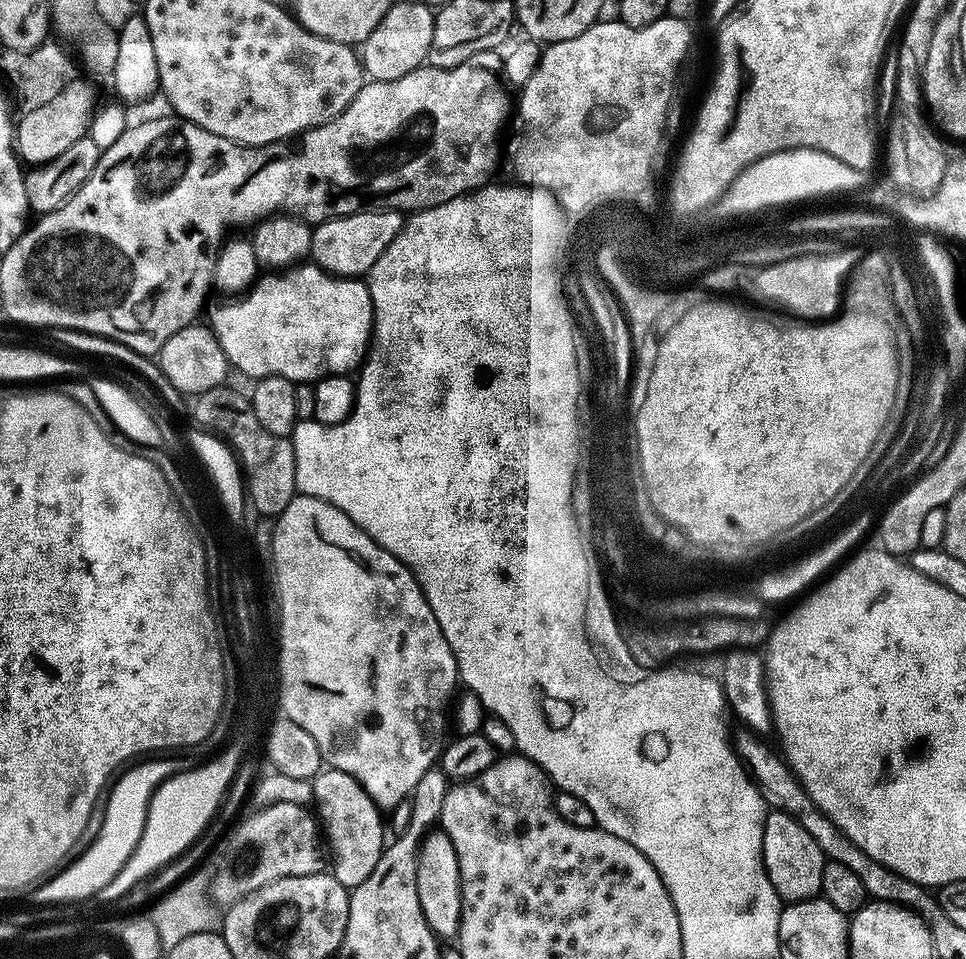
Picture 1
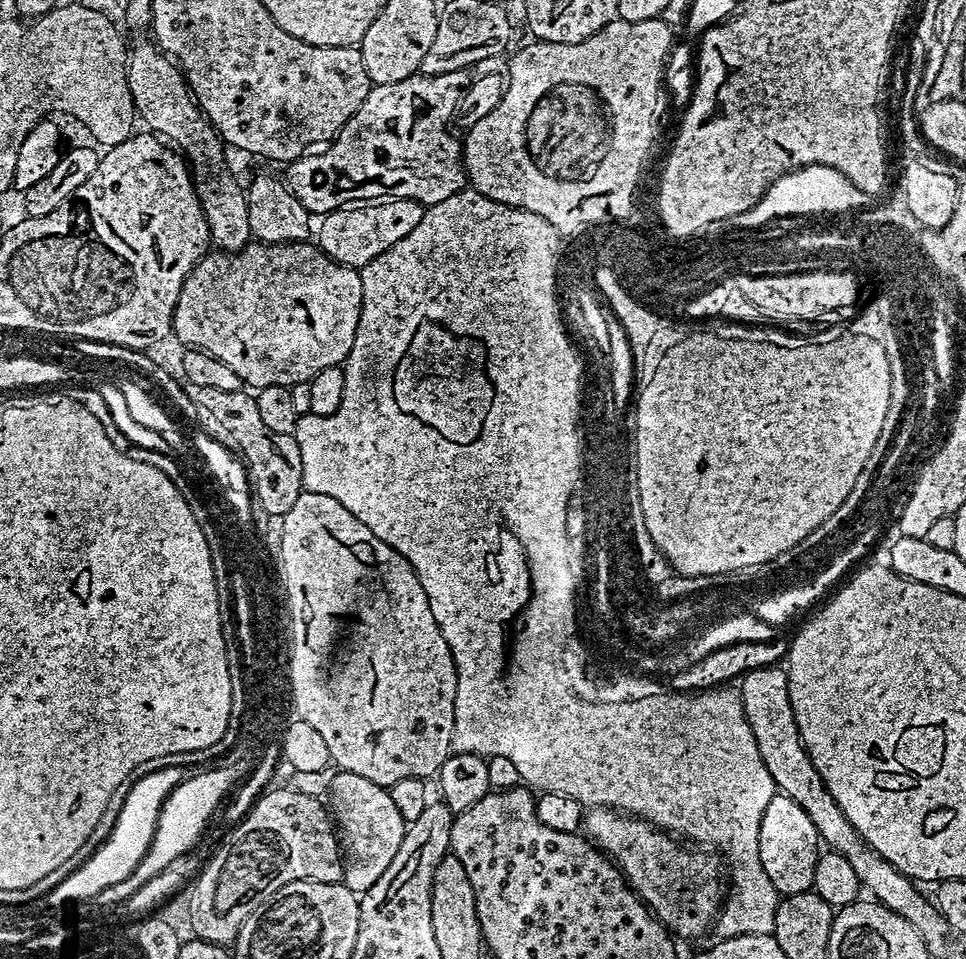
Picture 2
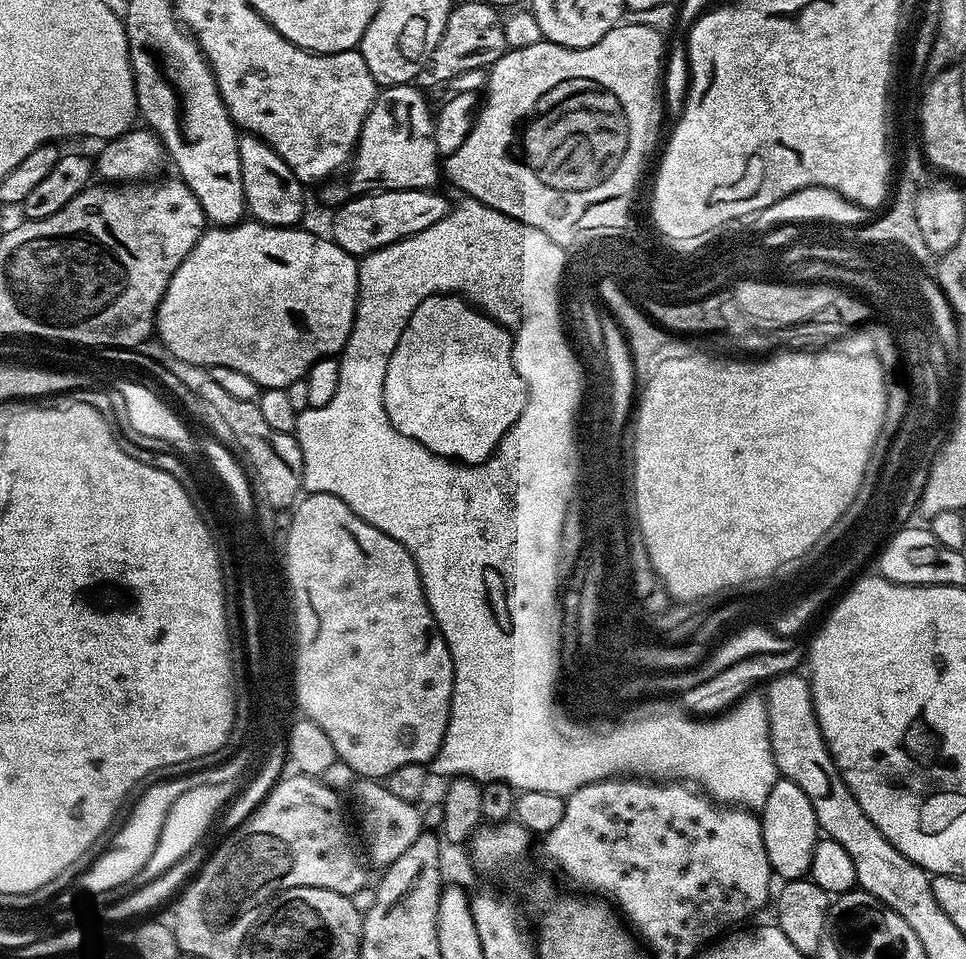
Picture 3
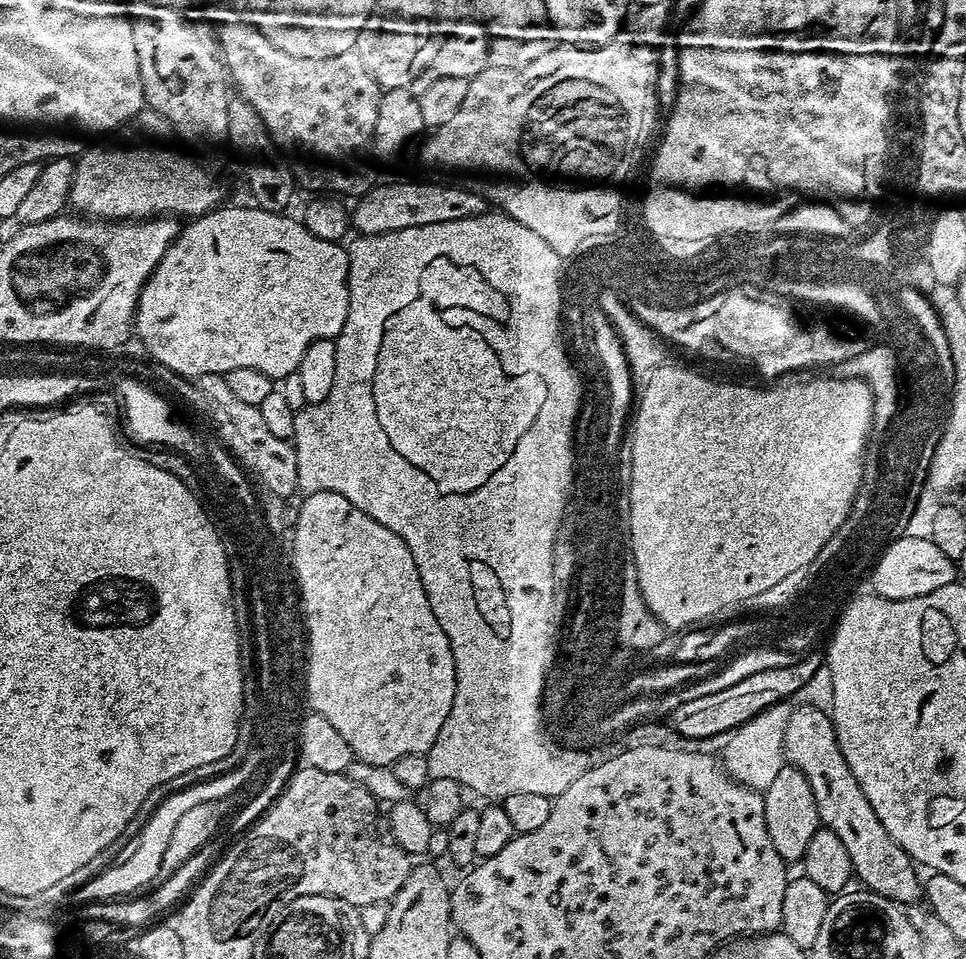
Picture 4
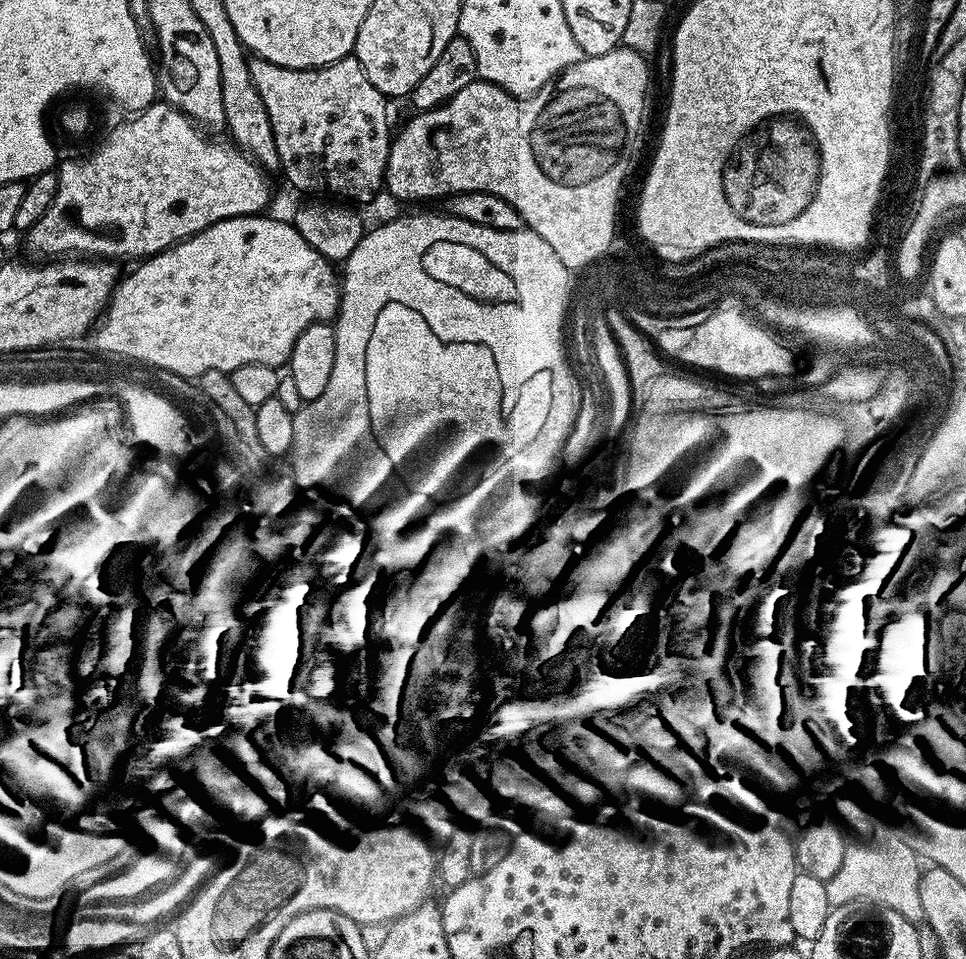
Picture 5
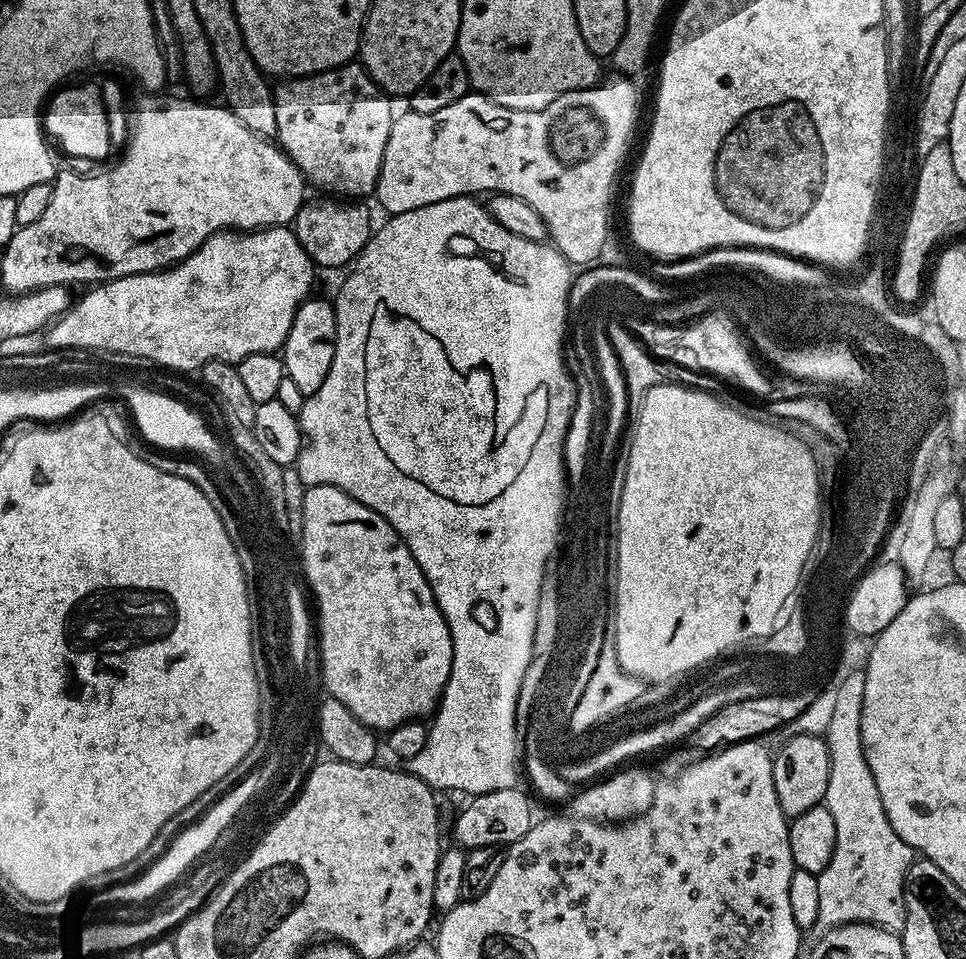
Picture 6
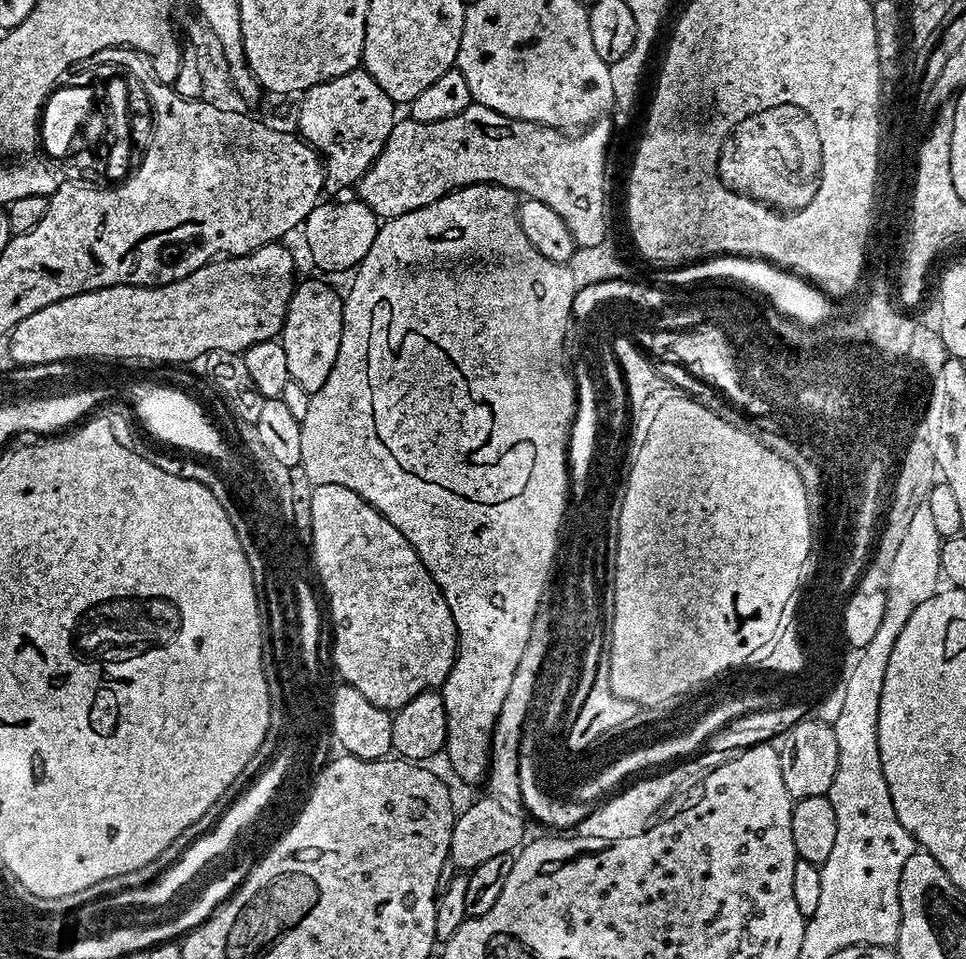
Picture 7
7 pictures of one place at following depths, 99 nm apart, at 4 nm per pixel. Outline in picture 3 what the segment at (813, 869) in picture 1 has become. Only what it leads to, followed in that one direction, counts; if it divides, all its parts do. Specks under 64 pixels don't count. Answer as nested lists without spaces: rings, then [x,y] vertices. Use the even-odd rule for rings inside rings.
[[[783,778],[777,779],[759,817],[762,842],[766,846],[766,858],[773,873],[779,879],[781,876],[781,881],[784,882],[805,879],[812,871],[814,846],[821,835],[816,824],[814,806],[810,806],[810,798],[806,798],[806,794],[802,794],[802,790],[794,786],[794,782]]]

